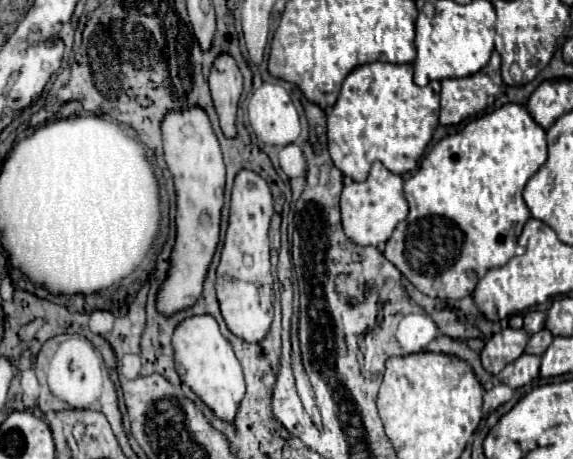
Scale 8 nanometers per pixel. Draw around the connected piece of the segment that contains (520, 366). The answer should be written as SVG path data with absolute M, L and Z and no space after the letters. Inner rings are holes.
M521 354L515 362L507 364L501 372L499 372L499 380L511 388L521 388L525 384L531 384L537 374L539 374L539 356L533 354Z

